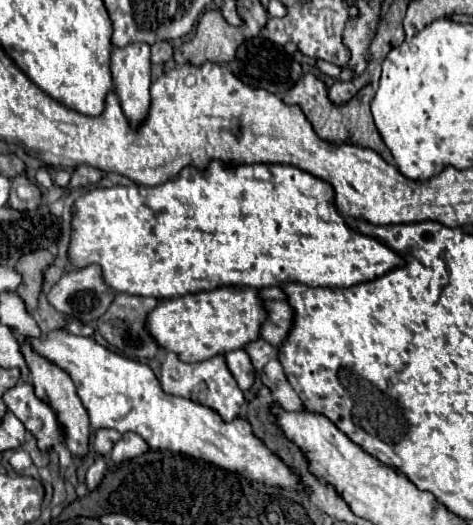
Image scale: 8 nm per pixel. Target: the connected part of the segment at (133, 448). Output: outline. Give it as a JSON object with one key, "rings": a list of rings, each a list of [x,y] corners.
{"rings":[[[123,433],[121,441],[117,441],[111,451],[111,459],[115,463],[121,463],[125,459],[133,459],[137,455],[143,455],[147,449],[149,449],[149,445],[137,433]]]}

